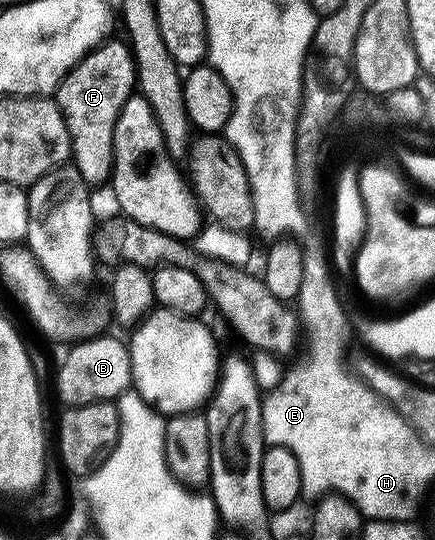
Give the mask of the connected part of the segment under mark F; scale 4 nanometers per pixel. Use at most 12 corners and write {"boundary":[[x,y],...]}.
{"boundary":[[104,41],[59,83],[71,158],[111,177],[117,116],[136,89],[126,41]]}

